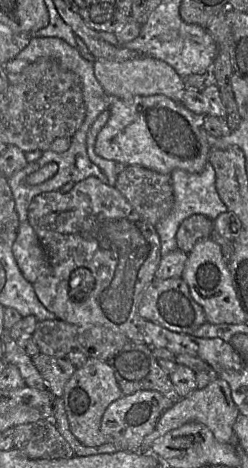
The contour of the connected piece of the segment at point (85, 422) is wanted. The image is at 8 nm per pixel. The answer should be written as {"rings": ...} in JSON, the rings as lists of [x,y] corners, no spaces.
{"rings":[[[88,358],[83,366],[76,368],[64,387],[62,399],[70,430],[79,442],[89,447],[110,443],[110,439],[101,432],[102,417],[107,407],[122,396],[108,361]]]}

